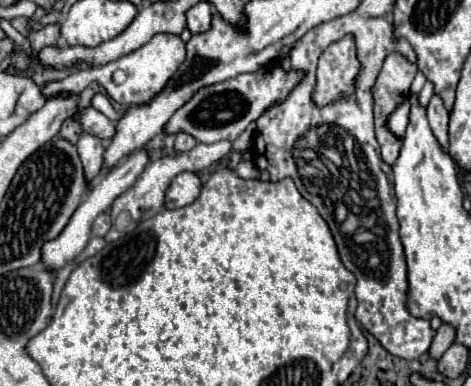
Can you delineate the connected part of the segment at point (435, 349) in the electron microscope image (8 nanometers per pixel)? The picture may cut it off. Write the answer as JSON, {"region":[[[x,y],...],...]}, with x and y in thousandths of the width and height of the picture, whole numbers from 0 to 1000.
{"region":[[[941,837],[941,842],[928,852],[928,868],[924,868],[919,889],[915,889],[911,915],[915,915],[924,930],[932,930],[932,925],[941,920],[941,909],[945,909],[962,883],[966,883],[966,852],[962,852],[953,837]]]}

